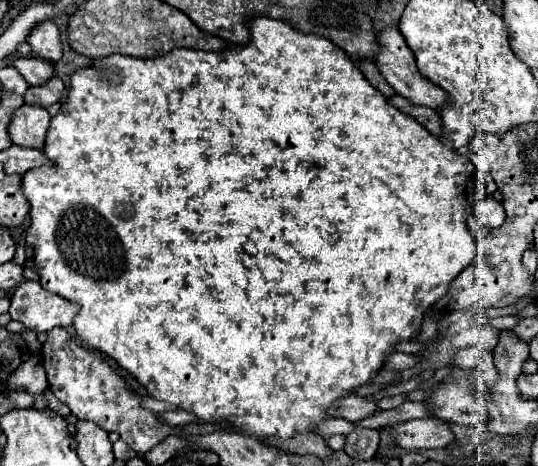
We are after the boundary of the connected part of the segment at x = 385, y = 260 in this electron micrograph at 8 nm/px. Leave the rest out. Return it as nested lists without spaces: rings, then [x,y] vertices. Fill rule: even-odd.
[[[256,16],[256,20],[250,20],[250,22],[248,22],[248,28],[250,28],[250,34],[254,34],[254,38],[250,38],[250,42],[248,42],[248,44],[246,44],[246,46],[232,46],[232,48],[224,48],[224,50],[220,50],[220,52],[206,52],[206,50],[190,50],[190,48],[174,48],[174,50],[170,50],[170,52],[166,52],[166,54],[156,54],[156,56],[152,56],[152,58],[132,58],[132,56],[122,56],[122,54],[112,54],[112,56],[108,56],[108,58],[104,58],[104,60],[100,60],[100,62],[98,62],[98,64],[94,64],[94,66],[88,66],[88,68],[80,68],[80,70],[76,70],[76,72],[74,72],[74,74],[72,74],[72,78],[70,78],[70,90],[68,90],[68,98],[66,98],[66,102],[64,102],[64,104],[62,104],[62,108],[60,108],[60,112],[58,112],[58,114],[56,114],[56,116],[54,116],[54,118],[52,118],[52,120],[50,120],[50,128],[48,128],[48,134],[46,134],[46,142],[44,142],[44,148],[42,148],[42,152],[44,152],[44,154],[46,154],[46,156],[48,156],[48,158],[50,158],[50,160],[52,160],[52,166],[42,166],[42,168],[34,168],[34,170],[28,170],[28,172],[26,172],[26,176],[22,176],[22,194],[24,194],[24,196],[26,196],[26,200],[28,200],[28,202],[30,202],[30,206],[32,206],[32,210],[30,210],[30,226],[28,226],[28,230],[26,230],[26,262],[24,262],[24,264],[26,264],[26,266],[28,266],[28,268],[32,268],[32,270],[36,270],[36,272],[38,272],[38,276],[40,276],[40,284],[42,284],[42,288],[44,288],[44,290],[48,290],[48,292],[54,292],[54,294],[58,294],[58,296],[62,296],[62,298],[66,298],[66,300],[70,300],[70,302],[76,302],[76,304],[80,304],[80,312],[78,312],[78,316],[76,316],[76,318],[74,318],[74,328],[76,328],[76,334],[78,334],[78,338],[80,338],[80,340],[82,340],[82,342],[86,342],[86,344],[88,344],[88,346],[92,346],[92,348],[96,348],[96,350],[100,350],[100,352],[104,352],[104,354],[108,354],[108,356],[110,356],[110,358],[114,358],[114,360],[116,360],[116,362],[118,362],[118,364],[120,364],[120,366],[122,366],[122,368],[126,368],[126,370],[128,370],[128,372],[130,372],[130,374],[132,374],[132,376],[136,376],[136,380],[138,380],[138,382],[140,382],[140,384],[142,384],[142,386],[144,386],[144,388],[146,388],[146,390],[148,390],[148,394],[150,394],[150,396],[152,396],[152,398],[158,398],[158,400],[164,400],[164,402],[168,402],[168,404],[174,404],[174,406],[178,406],[178,408],[182,408],[182,410],[188,410],[188,412],[192,412],[192,414],[196,414],[196,416],[198,416],[198,418],[200,418],[200,420],[210,420],[210,418],[214,418],[214,420],[224,420],[224,422],[228,422],[228,424],[230,424],[230,426],[234,426],[234,428],[236,428],[236,430],[240,430],[240,432],[244,432],[244,434],[246,434],[246,436],[260,436],[260,438],[264,438],[264,436],[274,436],[274,438],[290,438],[290,436],[294,436],[294,434],[298,434],[298,432],[310,432],[310,430],[312,430],[312,428],[314,428],[314,426],[316,426],[316,424],[318,424],[318,422],[322,422],[322,420],[326,420],[326,418],[332,418],[332,416],[330,416],[330,414],[328,414],[328,404],[332,404],[332,402],[334,402],[334,400],[338,400],[338,398],[340,398],[340,396],[346,396],[346,394],[352,394],[352,392],[354,392],[354,388],[358,388],[358,386],[362,386],[362,384],[366,384],[366,382],[368,382],[368,380],[370,380],[370,378],[372,378],[372,376],[374,376],[374,374],[376,374],[376,372],[378,372],[378,370],[380,370],[380,366],[382,366],[382,364],[384,364],[384,360],[386,360],[386,358],[388,358],[388,354],[392,354],[392,352],[394,352],[394,344],[398,344],[398,342],[402,342],[402,340],[412,340],[412,338],[416,338],[416,336],[418,336],[418,332],[420,332],[420,326],[422,326],[422,318],[424,318],[424,312],[426,312],[426,310],[428,310],[428,308],[430,308],[430,306],[432,306],[432,304],[434,304],[434,302],[436,302],[436,300],[438,300],[438,298],[442,298],[442,296],[444,296],[444,294],[446,294],[446,290],[448,290],[448,286],[450,286],[450,282],[452,282],[452,280],[454,280],[454,276],[458,276],[458,274],[460,274],[460,272],[462,272],[462,270],[464,270],[464,268],[466,268],[466,266],[468,266],[468,264],[470,264],[470,262],[472,262],[472,258],[474,258],[474,254],[476,254],[476,242],[474,242],[474,236],[472,236],[472,232],[470,232],[470,228],[468,228],[468,224],[466,224],[466,218],[468,218],[468,216],[470,216],[470,214],[472,214],[472,206],[474,206],[474,204],[476,204],[476,202],[478,202],[478,200],[480,200],[480,198],[482,198],[482,196],[484,196],[484,190],[482,190],[482,184],[480,184],[480,182],[478,182],[478,180],[476,180],[476,176],[478,176],[478,174],[476,174],[476,168],[474,168],[474,164],[472,164],[472,162],[470,162],[470,158],[468,158],[468,156],[462,156],[462,154],[458,154],[458,152],[454,152],[454,150],[452,150],[452,148],[448,148],[448,146],[446,146],[446,144],[440,144],[440,140],[438,140],[438,138],[436,138],[436,136],[432,136],[432,134],[430,134],[430,132],[428,132],[428,130],[426,130],[426,128],[422,128],[422,126],[420,126],[420,124],[418,124],[418,122],[416,122],[416,120],[414,120],[414,118],[410,118],[410,116],[406,116],[406,114],[402,114],[402,112],[400,112],[400,110],[398,110],[398,108],[394,108],[394,106],[392,106],[392,104],[390,104],[390,102],[388,102],[388,100],[386,100],[386,98],[384,98],[384,96],[382,96],[382,94],[380,94],[380,92],[378,92],[378,90],[376,90],[376,88],[374,88],[374,86],[372,86],[372,84],[370,84],[370,82],[368,82],[368,80],[366,80],[366,78],[364,78],[364,74],[362,74],[362,72],[360,72],[360,70],[358,70],[358,66],[356,66],[356,64],[354,64],[354,62],[352,62],[352,60],[350,60],[350,58],[348,58],[348,56],[346,56],[346,52],[344,52],[344,50],[342,50],[342,48],[336,48],[336,44],[332,44],[332,42],[330,42],[330,40],[326,40],[326,38],[322,38],[322,36],[314,36],[314,34],[304,34],[304,32],[300,32],[300,30],[294,30],[294,28],[292,28],[292,26],[290,26],[290,24],[286,24],[286,22],[282,22],[282,20],[274,20],[274,18],[264,18],[264,16],[262,16],[262,18],[260,18],[260,16]]]

